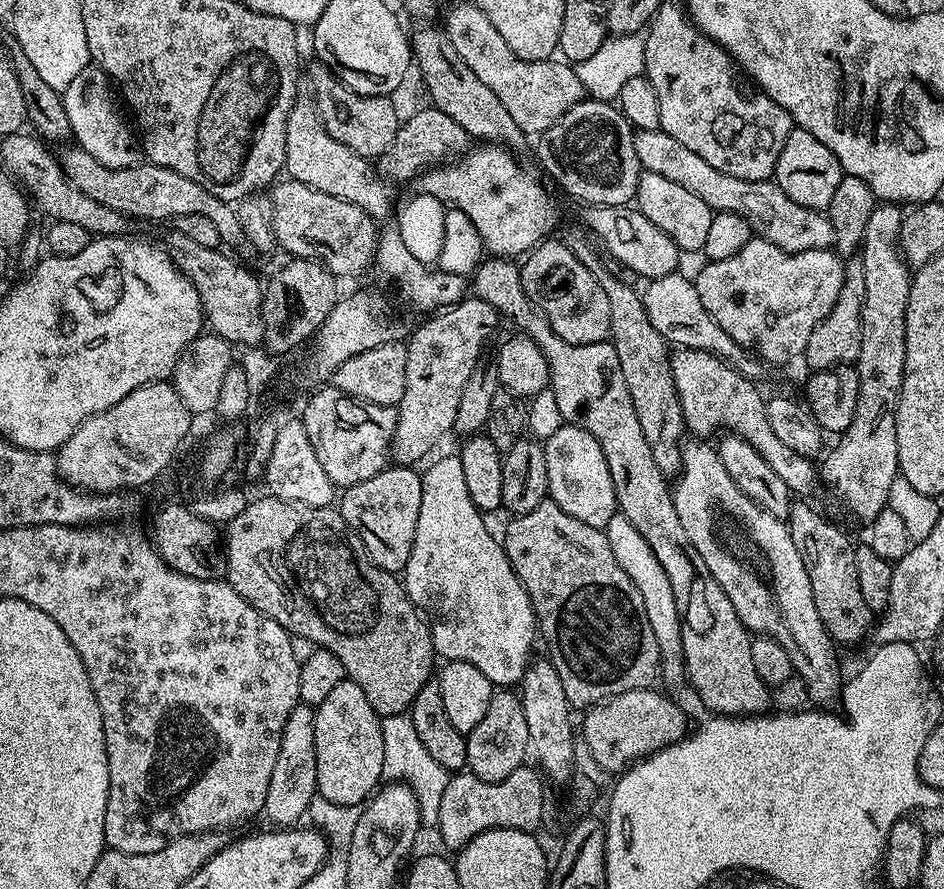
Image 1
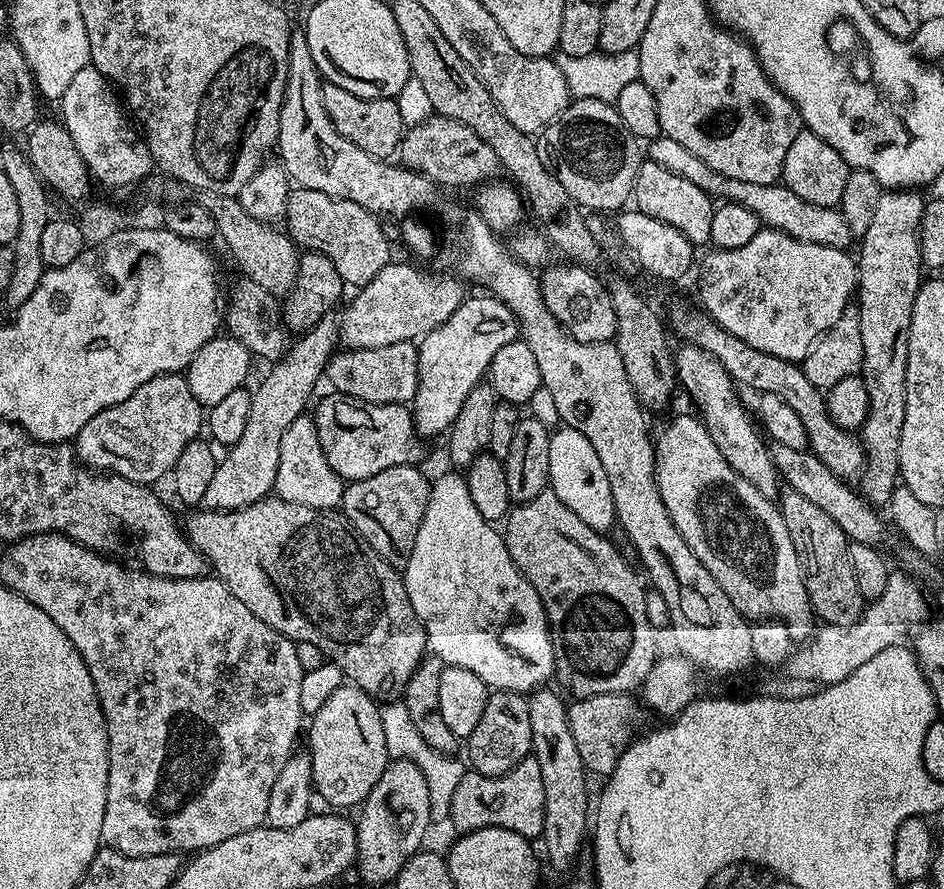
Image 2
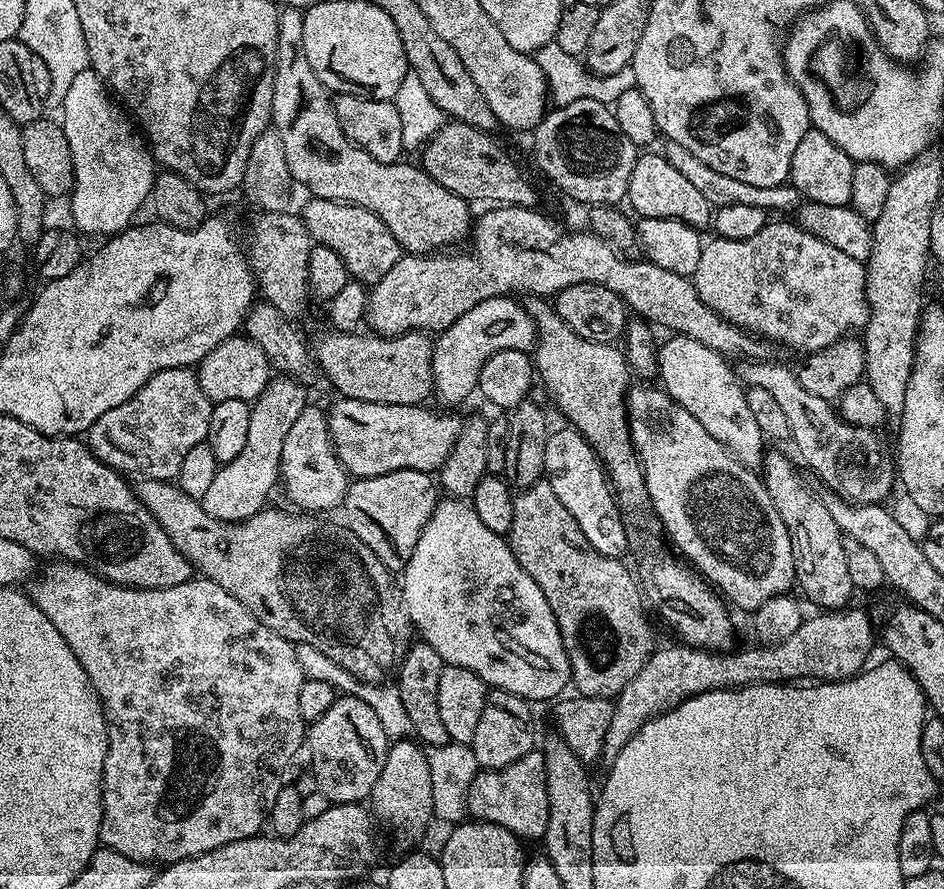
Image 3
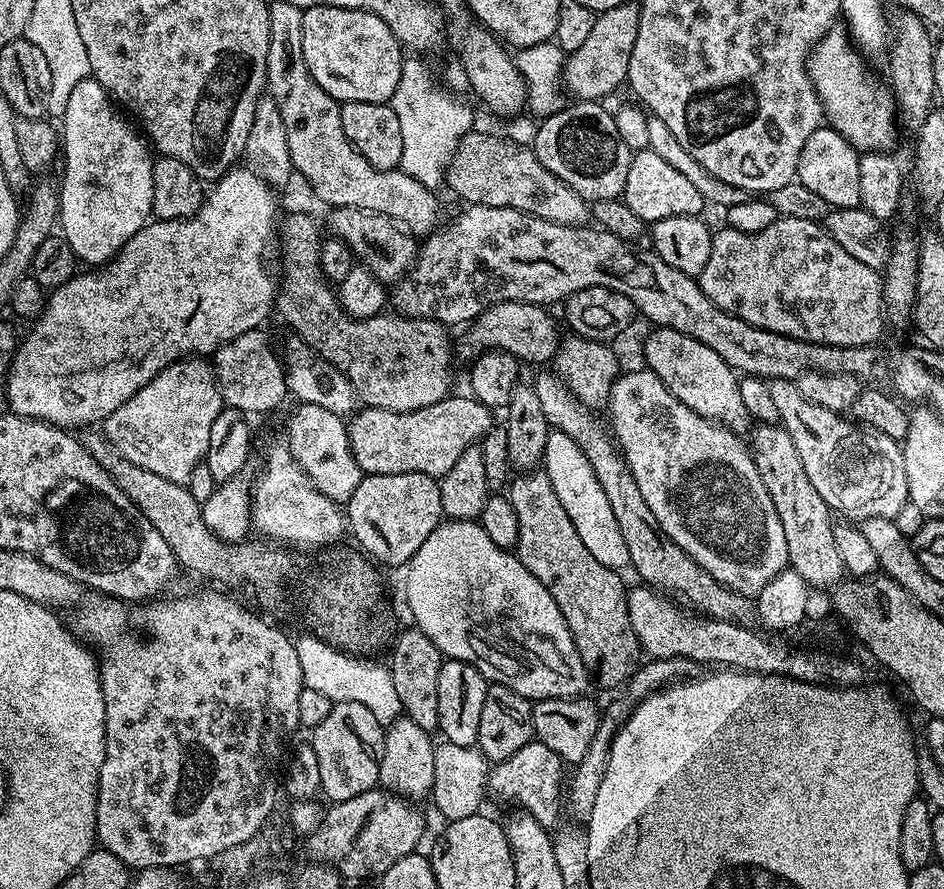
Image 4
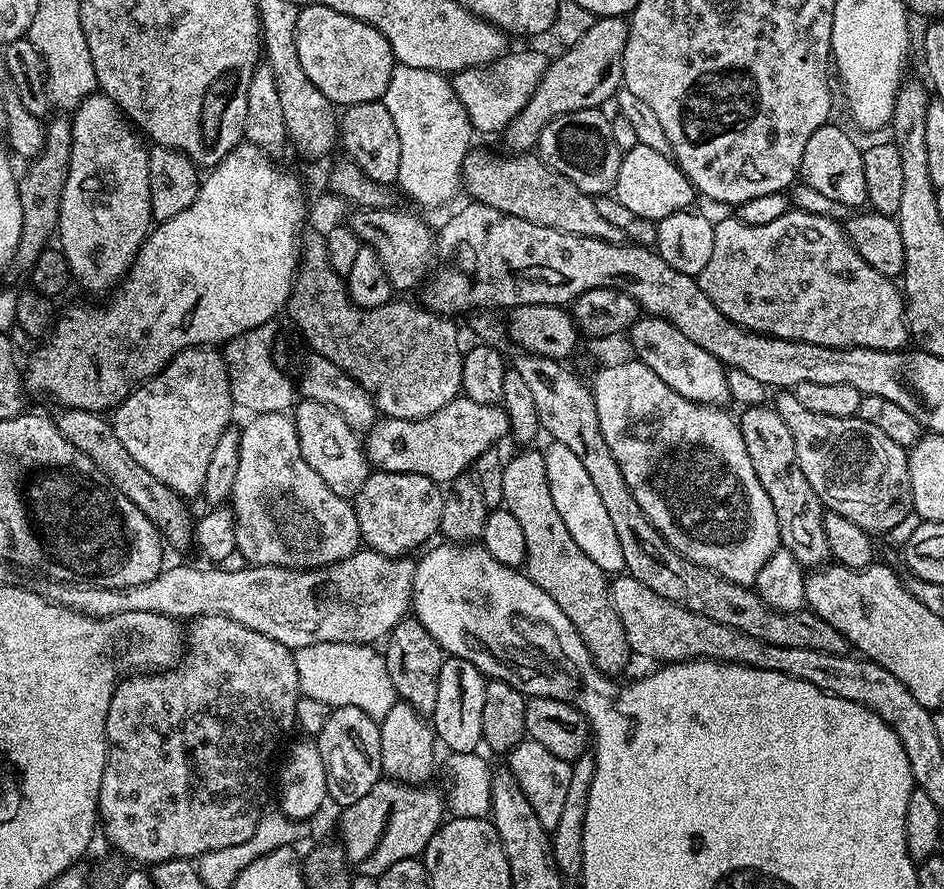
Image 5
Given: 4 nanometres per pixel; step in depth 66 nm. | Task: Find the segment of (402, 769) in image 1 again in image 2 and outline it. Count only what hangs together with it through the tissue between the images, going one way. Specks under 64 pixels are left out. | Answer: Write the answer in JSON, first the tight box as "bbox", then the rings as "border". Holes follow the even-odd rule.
{"bbox":[380,702,466,822],"border":[[[403,702],[385,703],[380,709],[380,717],[382,718],[382,730],[386,734],[389,757],[392,760],[412,760],[414,766],[418,766],[418,770],[422,770],[422,778],[426,780],[426,786],[430,792],[432,819],[436,822],[447,821],[450,801],[454,799],[454,790],[458,787],[458,782],[462,782],[466,771],[465,761],[463,759],[455,760],[457,758],[455,755],[445,754],[426,746],[426,742],[422,742],[422,734],[418,734]]]}

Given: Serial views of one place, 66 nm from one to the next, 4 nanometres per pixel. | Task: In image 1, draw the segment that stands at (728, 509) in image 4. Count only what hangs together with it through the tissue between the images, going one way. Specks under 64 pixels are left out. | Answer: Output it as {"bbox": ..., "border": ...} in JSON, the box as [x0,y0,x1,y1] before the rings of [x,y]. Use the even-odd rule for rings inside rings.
{"bbox":[672,442,842,706],"border":[[[692,442],[696,444],[685,443],[684,450],[684,467],[682,475],[675,481],[674,491],[672,492],[672,501],[676,507],[678,518],[682,522],[682,526],[686,530],[686,538],[691,544],[692,549],[698,554],[702,554],[702,562],[706,562],[706,566],[710,570],[712,577],[718,582],[718,586],[722,586],[722,590],[726,590],[726,598],[730,598],[730,602],[734,606],[734,610],[738,614],[738,618],[748,628],[749,633],[756,636],[770,636],[773,640],[777,640],[786,650],[786,654],[792,656],[792,667],[795,675],[800,676],[800,680],[804,683],[804,688],[808,691],[808,696],[813,700],[813,705],[824,706],[827,700],[832,700],[841,695],[842,679],[840,680],[840,660],[836,657],[838,651],[837,645],[834,643],[832,635],[826,630],[826,626],[822,626],[822,618],[818,618],[818,609],[814,607],[814,590],[810,590],[810,574],[806,574],[806,566],[802,562],[800,552],[796,548],[796,543],[791,538],[787,523],[779,520],[776,516],[771,516],[766,510],[762,510],[762,506],[758,506],[750,498],[746,498],[746,494],[742,494],[742,490],[738,490],[738,486],[734,486],[734,478],[730,478],[730,474],[726,470],[726,466],[722,466],[720,461],[720,453],[715,447],[712,448],[708,442]]]}

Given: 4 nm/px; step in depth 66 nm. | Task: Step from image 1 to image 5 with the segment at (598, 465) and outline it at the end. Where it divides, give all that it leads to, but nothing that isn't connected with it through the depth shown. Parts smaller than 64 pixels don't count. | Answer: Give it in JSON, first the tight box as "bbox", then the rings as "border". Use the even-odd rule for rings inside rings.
{"bbox":[543,442,625,574],"border":[[[555,442],[543,449],[546,462],[546,478],[550,486],[550,498],[554,498],[554,506],[558,506],[558,514],[562,514],[562,522],[566,522],[566,530],[570,530],[570,538],[578,542],[582,554],[594,562],[605,574],[620,574],[625,571],[622,558],[622,546],[618,542],[618,534],[610,523],[610,514],[606,514],[606,505],[598,498],[598,490],[590,474],[582,467],[582,461],[574,450]]]}

